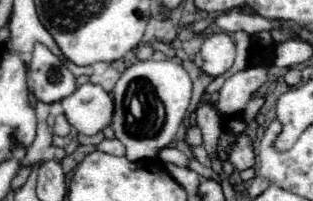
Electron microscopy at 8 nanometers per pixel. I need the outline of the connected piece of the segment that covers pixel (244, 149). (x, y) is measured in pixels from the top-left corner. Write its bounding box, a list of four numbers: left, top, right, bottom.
[230,137,256,171]

